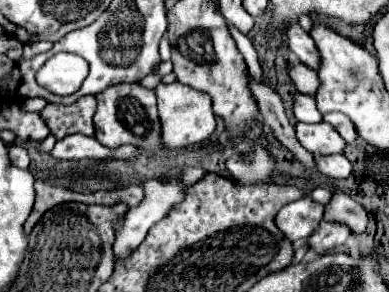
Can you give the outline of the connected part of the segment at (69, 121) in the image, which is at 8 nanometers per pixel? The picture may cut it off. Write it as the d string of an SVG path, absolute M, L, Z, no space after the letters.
M85 95L85 97L79 97L73 105L47 103L47 107L43 111L39 111L39 115L47 123L47 127L51 127L51 133L56 136L57 140L73 133L94 136L93 113L95 113L95 107L97 107L95 97Z

